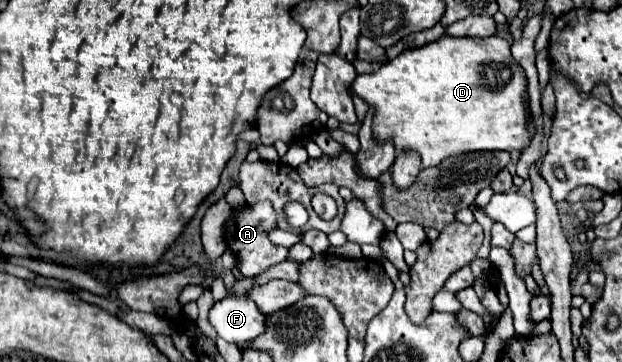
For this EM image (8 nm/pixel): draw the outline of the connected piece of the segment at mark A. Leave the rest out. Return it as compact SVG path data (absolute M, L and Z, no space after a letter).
M260 201L256 205L248 205L244 211L232 211L232 217L226 223L226 231L224 231L224 239L228 249L234 253L236 261L238 261L238 269L246 279L254 279L260 273L264 273L268 267L278 265L282 261L288 259L288 249L286 247L278 247L268 239L268 233L274 231L276 225L276 211L272 209L270 201Z

